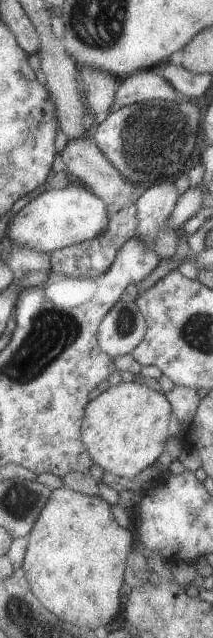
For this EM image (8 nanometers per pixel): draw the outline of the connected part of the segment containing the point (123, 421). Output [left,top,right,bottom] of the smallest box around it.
[82,381,172,478]

